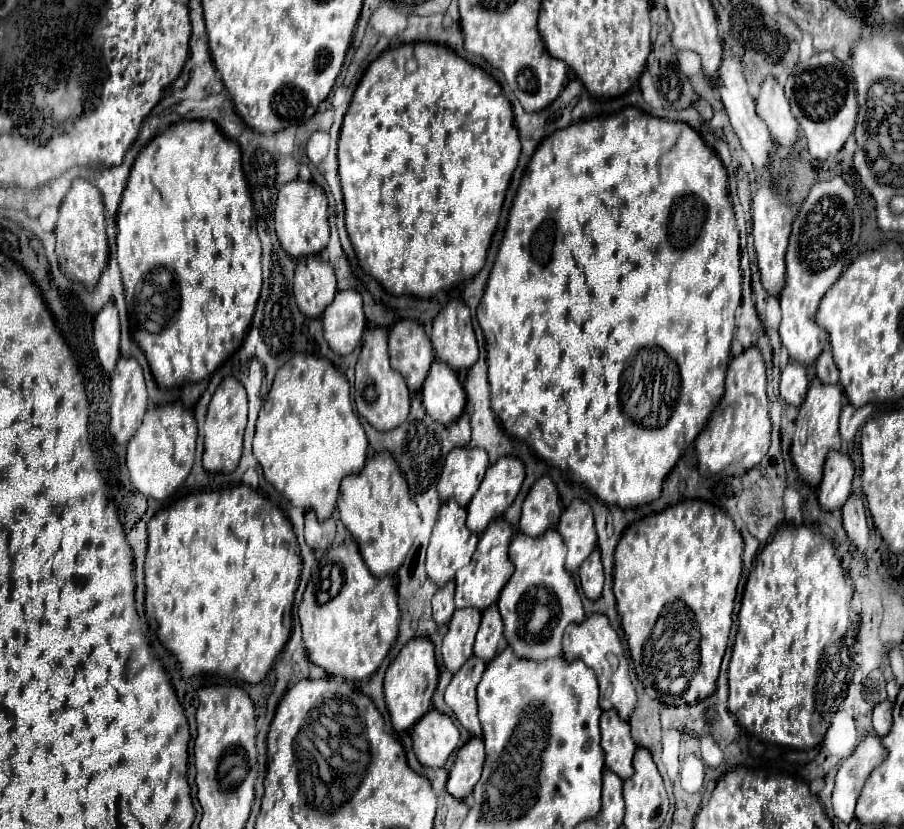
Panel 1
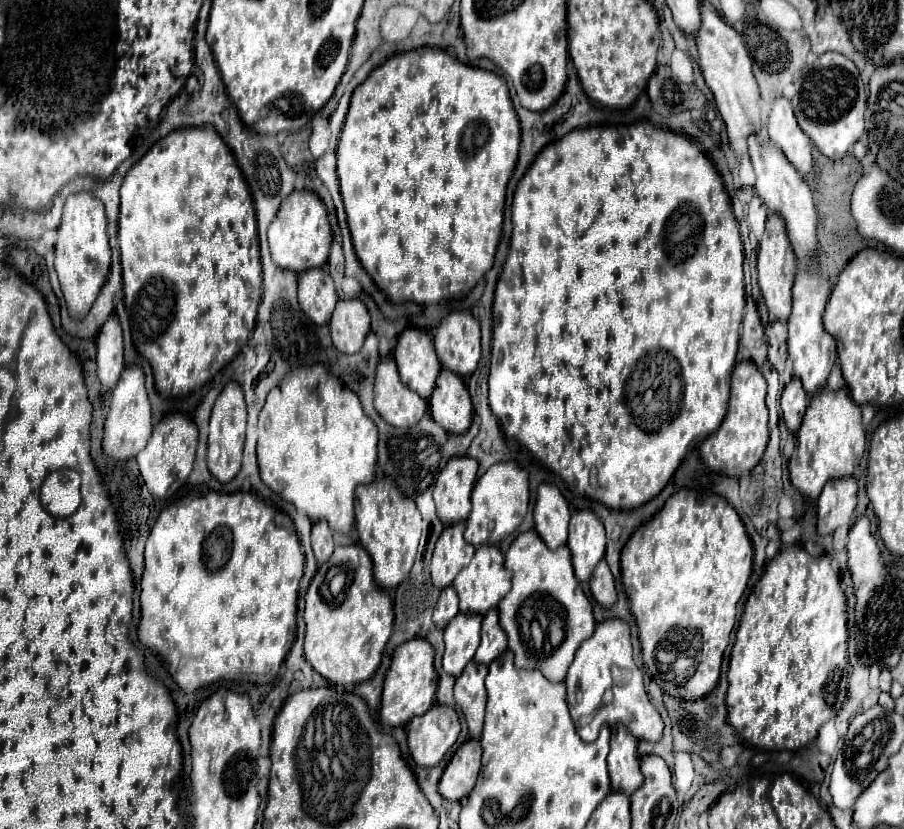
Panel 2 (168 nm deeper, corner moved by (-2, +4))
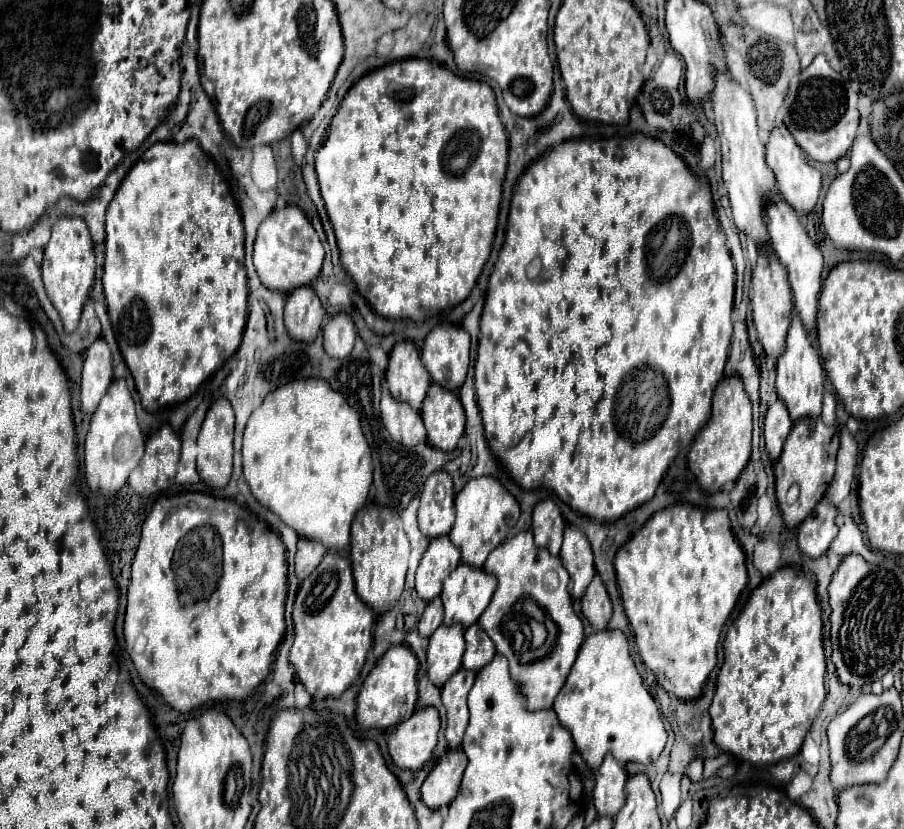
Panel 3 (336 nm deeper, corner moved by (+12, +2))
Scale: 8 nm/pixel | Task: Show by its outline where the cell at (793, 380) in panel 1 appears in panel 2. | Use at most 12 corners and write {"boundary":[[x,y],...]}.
{"boundary":[[800,379],[782,391],[782,417],[796,433],[810,395]]}

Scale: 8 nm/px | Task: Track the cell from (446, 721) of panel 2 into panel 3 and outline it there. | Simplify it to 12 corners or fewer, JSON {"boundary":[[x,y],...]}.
{"boundary":[[418,709],[388,733],[394,765],[422,769],[436,747],[440,715]]}

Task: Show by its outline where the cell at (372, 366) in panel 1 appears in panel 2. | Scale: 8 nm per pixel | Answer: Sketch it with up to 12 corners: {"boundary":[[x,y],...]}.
{"boundary":[[380,355],[374,409],[394,427],[412,427],[426,399],[398,377],[394,359]]}

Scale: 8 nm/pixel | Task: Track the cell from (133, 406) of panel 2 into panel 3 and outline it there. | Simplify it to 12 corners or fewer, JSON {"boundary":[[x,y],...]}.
{"boundary":[[116,379],[86,435],[86,485],[104,497],[144,455],[134,401]]}

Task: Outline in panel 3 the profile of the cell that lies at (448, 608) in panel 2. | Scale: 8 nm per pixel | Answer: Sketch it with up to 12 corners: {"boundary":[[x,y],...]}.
{"boundary":[[430,601],[420,617],[418,633],[430,637],[442,625],[442,601]]}

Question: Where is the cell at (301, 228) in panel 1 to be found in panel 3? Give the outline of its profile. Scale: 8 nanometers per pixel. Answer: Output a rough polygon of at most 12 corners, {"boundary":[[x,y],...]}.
{"boundary":[[298,207],[260,223],[254,267],[290,293],[318,277],[324,247]]}

